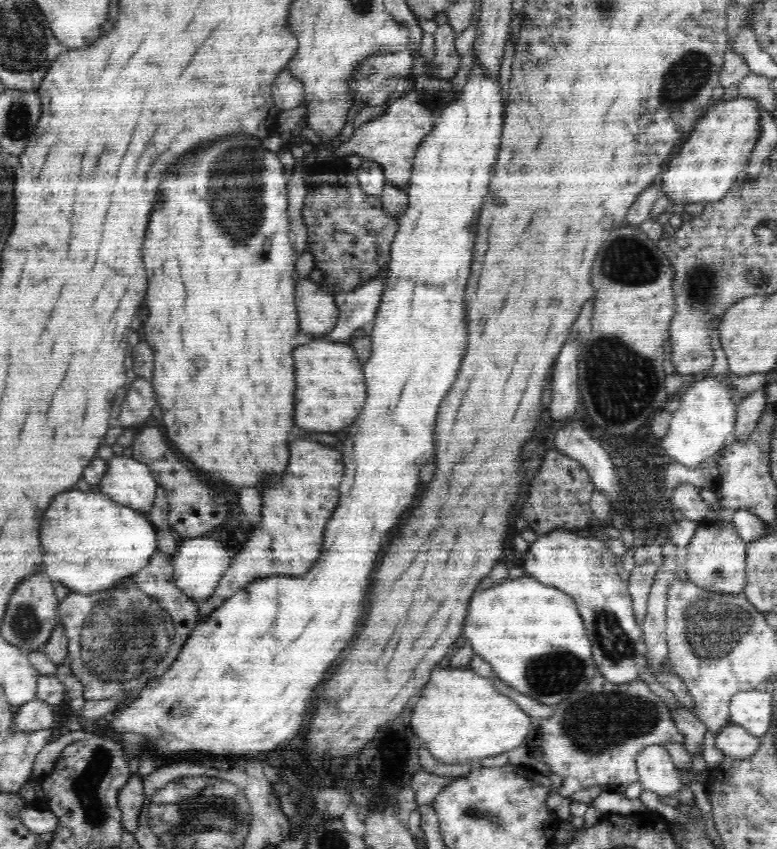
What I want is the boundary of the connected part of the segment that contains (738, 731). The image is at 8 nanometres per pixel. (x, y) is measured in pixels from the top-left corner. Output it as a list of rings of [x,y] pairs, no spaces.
[[[729,723],[720,732],[714,734],[715,747],[730,758],[749,759],[756,754],[760,738],[748,733],[742,726]]]

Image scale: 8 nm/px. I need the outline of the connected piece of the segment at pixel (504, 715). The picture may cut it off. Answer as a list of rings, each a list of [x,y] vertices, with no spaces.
[[[469,667],[436,668],[412,712],[412,728],[432,756],[446,764],[502,754],[524,745],[531,734],[532,718],[511,698],[500,694],[488,679]]]

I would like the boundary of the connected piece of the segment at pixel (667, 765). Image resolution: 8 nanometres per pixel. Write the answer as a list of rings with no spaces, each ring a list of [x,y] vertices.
[[[648,745],[637,756],[638,781],[644,789],[662,796],[678,797],[684,788],[672,757],[662,745]]]

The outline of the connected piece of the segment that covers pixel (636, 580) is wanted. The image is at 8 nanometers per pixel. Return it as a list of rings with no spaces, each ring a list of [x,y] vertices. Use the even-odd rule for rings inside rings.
[[[644,562],[644,564],[632,569],[626,582],[634,606],[634,617],[636,617],[636,623],[640,626],[647,616],[649,595],[654,585],[654,576],[656,576],[658,570],[659,567],[651,562]]]

